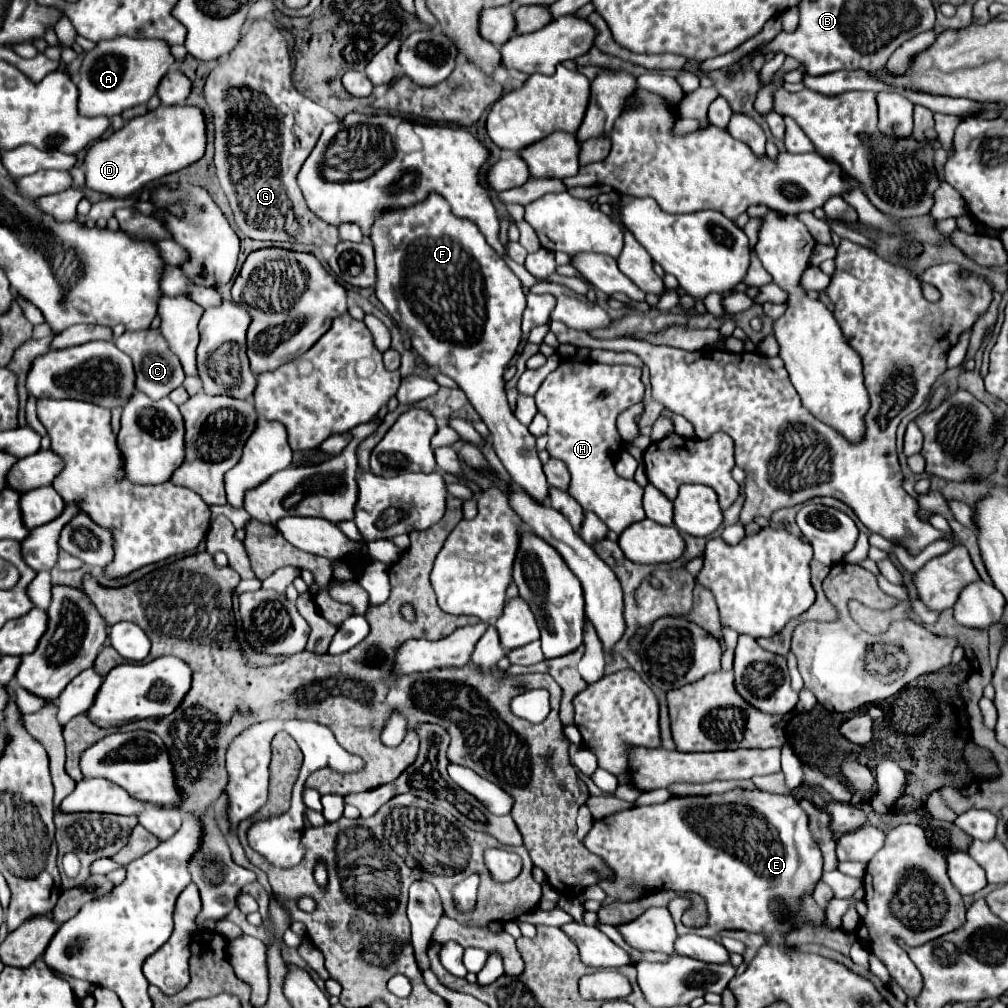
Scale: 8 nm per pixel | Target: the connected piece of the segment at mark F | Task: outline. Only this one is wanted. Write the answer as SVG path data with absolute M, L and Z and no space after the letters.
M439 194L429 196L425 202L407 210L383 212L371 228L371 242L375 246L377 260L377 284L375 294L383 308L397 322L399 330L409 336L413 350L437 372L453 378L467 394L481 420L491 432L491 444L511 476L511 482L519 486L535 502L547 502L549 484L543 474L543 466L537 458L535 436L523 426L511 412L505 398L503 372L507 362L513 358L521 342L521 314L525 308L525 294L519 278L505 264L479 232L475 222L457 218L447 200Z

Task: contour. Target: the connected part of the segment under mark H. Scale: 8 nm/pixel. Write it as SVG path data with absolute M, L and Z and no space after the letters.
M563 360L535 394L539 412L549 420L547 450L553 458L563 460L571 472L569 494L583 510L595 512L615 534L645 518L641 504L643 488L635 480L619 478L609 458L609 454L621 448L621 436L615 426L617 416L645 398L641 376L641 368L635 366L571 364Z

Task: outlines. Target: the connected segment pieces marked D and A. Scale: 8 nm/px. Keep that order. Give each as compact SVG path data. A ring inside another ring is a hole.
M159 106L145 116L131 118L121 130L111 134L105 140L97 140L91 150L85 156L85 178L87 186L105 192L109 196L129 196L143 186L163 178L165 174L173 174L177 170L187 168L189 164L197 162L205 154L207 146L207 126L205 126L205 114L199 106Z
M115 38L99 40L97 46L85 52L79 68L79 112L83 116L115 116L127 108L145 104L155 92L169 66L175 62L169 44L163 40Z

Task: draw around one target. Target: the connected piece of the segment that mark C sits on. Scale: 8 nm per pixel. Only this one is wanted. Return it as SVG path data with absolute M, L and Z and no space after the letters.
M139 330L139 332L125 332L123 336L119 336L115 340L115 346L119 350L123 350L127 356L131 356L133 366L135 366L135 386L139 392L147 394L153 400L165 398L169 396L169 392L173 392L175 388L179 388L185 380L185 372L181 368L179 358L169 350L167 342L163 340L163 334L159 330Z

